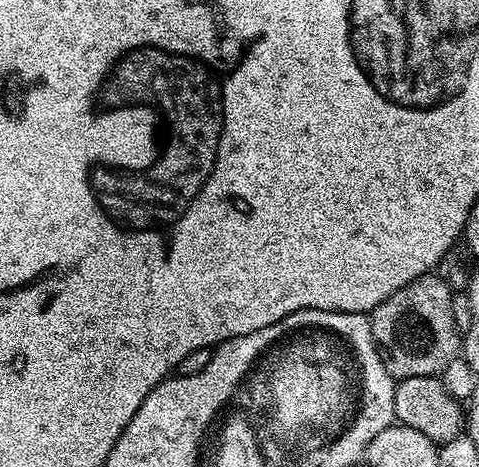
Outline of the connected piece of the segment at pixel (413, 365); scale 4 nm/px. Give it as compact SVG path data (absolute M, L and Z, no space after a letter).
M434 272L393 291L369 316L381 363L396 379L439 377L461 353L461 332L453 321L452 290Z

